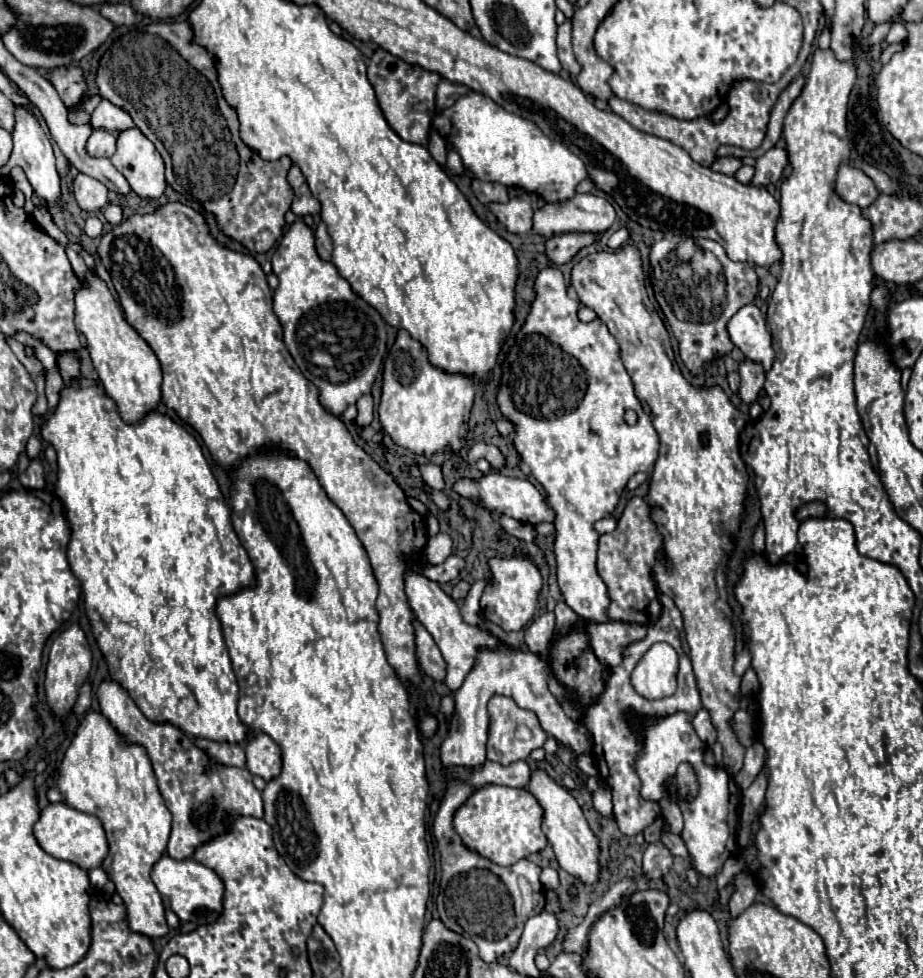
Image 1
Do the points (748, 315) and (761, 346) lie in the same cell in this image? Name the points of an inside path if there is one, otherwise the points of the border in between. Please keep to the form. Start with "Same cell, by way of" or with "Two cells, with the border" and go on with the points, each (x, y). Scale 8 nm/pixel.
Same cell, by way of (750, 331)

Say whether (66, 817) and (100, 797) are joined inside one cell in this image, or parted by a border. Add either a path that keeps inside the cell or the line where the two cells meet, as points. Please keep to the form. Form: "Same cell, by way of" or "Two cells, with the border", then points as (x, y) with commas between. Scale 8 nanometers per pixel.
Two cells, with the border (64, 801), (71, 808), (91, 816), (96, 816), (101, 821), (109, 847), (109, 853), (105, 860), (103, 860), (101, 867)

